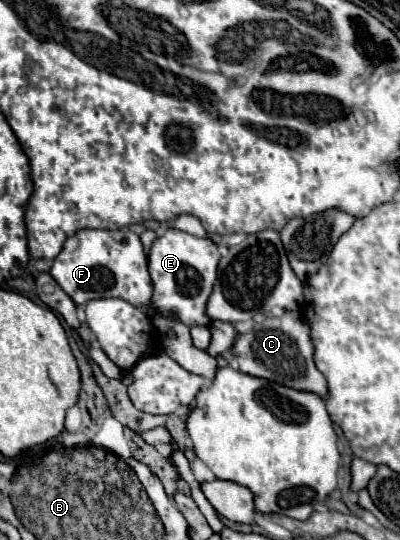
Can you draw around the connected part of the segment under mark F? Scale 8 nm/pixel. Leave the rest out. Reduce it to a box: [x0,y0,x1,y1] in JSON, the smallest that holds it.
[50,227,150,307]

